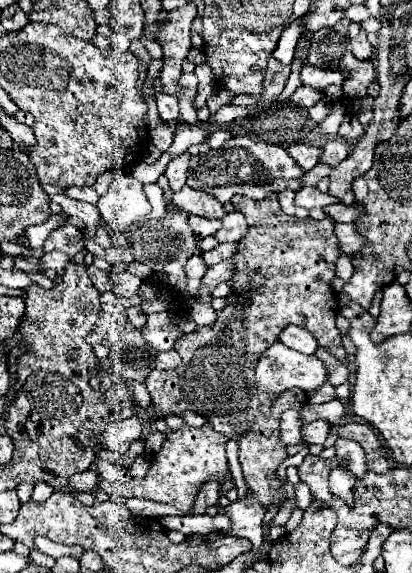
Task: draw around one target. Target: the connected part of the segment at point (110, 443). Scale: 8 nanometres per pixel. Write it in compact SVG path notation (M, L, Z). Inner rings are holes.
M127 418L121 422L113 422L105 432L103 432L103 448L123 454L127 452L129 444L133 440L139 440L143 436L143 424L139 418Z

